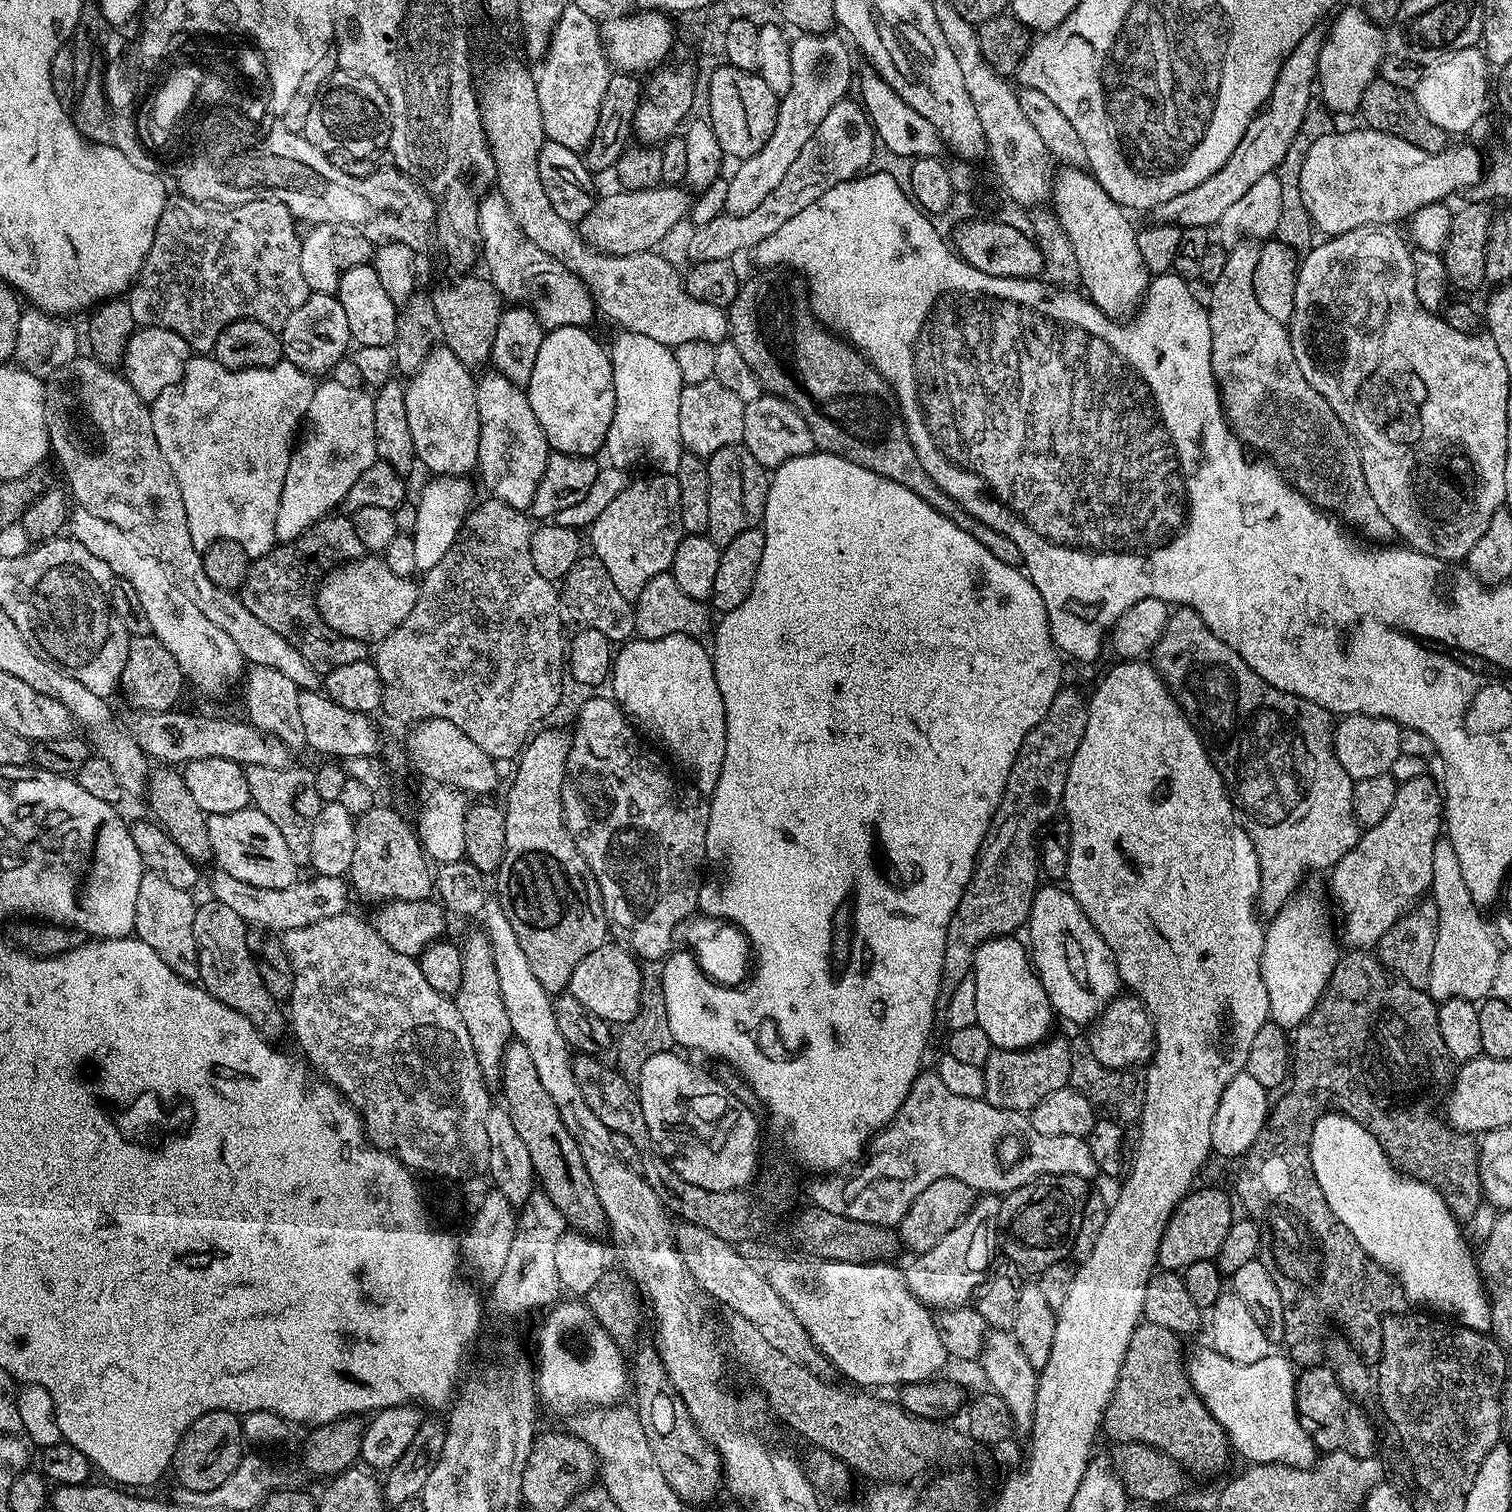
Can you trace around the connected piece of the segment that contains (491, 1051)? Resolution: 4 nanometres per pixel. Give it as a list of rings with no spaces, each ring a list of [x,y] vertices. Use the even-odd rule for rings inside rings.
[[[477,930],[465,938],[459,945],[462,960],[462,982],[458,986],[454,1003],[462,1022],[466,1022],[466,1034],[470,1034],[470,1042],[474,1046],[474,1054],[478,1058],[480,1075],[484,1083],[496,1086],[500,1083],[500,1067],[506,1046],[513,1039],[510,1030],[510,1018],[506,1018],[506,1006],[502,1006],[502,992],[498,986],[498,970],[494,970],[492,947],[487,935]]]

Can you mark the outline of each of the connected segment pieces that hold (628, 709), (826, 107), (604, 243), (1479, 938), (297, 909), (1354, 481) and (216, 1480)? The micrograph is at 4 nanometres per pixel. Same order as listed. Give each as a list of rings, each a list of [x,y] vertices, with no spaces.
[[[670,634],[666,638],[653,640],[633,638],[621,647],[624,648],[621,652],[619,649],[615,653],[610,685],[611,695],[624,715],[685,772],[683,775],[693,788],[700,791],[701,796],[708,798],[718,786],[718,774],[722,774],[722,761],[726,758],[726,710],[714,678],[711,651],[700,643],[697,637],[682,634]]]
[[[806,32],[791,41],[790,90],[779,97],[780,109],[774,122],[774,132],[766,146],[762,146],[758,154],[739,161],[735,165],[736,173],[727,177],[726,209],[729,213],[749,212],[762,206],[762,201],[777,188],[778,182],[782,182],[794,158],[802,154],[802,146],[810,142],[810,134],[818,130],[822,118],[826,118],[830,109],[849,95],[848,87],[854,84],[852,56],[848,53],[849,45],[841,40],[836,34]]]
[[[661,186],[650,190],[615,190],[600,196],[578,223],[581,238],[599,252],[621,256],[653,251],[672,231],[680,219],[689,215],[693,197],[684,186]]]
[[[1447,838],[1437,840],[1434,846],[1430,898],[1434,906],[1438,906],[1438,942],[1434,942],[1434,962],[1430,962],[1428,995],[1437,1002],[1450,998],[1483,1001],[1491,993],[1501,949],[1490,931],[1490,924],[1484,921],[1485,913],[1477,907],[1474,898],[1470,898],[1470,888],[1462,879],[1458,855]]]
[[[219,866],[213,867],[212,872],[212,893],[211,899],[222,902],[222,906],[230,906],[230,910],[238,913],[238,918],[242,918],[249,926],[262,926],[266,930],[283,934],[290,930],[298,930],[302,926],[314,926],[314,922],[322,922],[322,918],[334,918],[349,911],[348,892],[350,896],[350,884],[344,876],[326,877],[313,875],[313,880],[297,879],[295,884],[286,886],[282,890],[270,890],[262,886],[250,886],[250,882],[242,882],[234,878],[234,874],[226,874]]]
[[[1246,239],[1231,245],[1222,275],[1211,285],[1212,301],[1206,304],[1212,338],[1212,373],[1220,389],[1223,415],[1241,444],[1253,453],[1260,452],[1256,454],[1275,464],[1288,477],[1292,487],[1310,503],[1339,518],[1349,529],[1357,528],[1365,536],[1365,541],[1391,541],[1388,539],[1393,539],[1392,527],[1390,522],[1386,522],[1386,514],[1378,510],[1378,502],[1374,502],[1370,486],[1366,486],[1365,463],[1353,437],[1341,424],[1339,416],[1333,413],[1326,398],[1322,398],[1322,394],[1318,394],[1318,390],[1314,390],[1314,386],[1310,386],[1310,382],[1302,376],[1292,353],[1289,329],[1270,318],[1258,302],[1258,294],[1254,292],[1254,270],[1258,270],[1259,253],[1260,244],[1255,240]]]
[[[207,1412],[202,1414],[187,1428],[180,1438],[180,1445],[172,1459],[171,1471],[176,1472],[175,1483],[182,1488],[195,1492],[218,1490],[234,1470],[238,1470],[238,1462],[246,1454],[246,1439],[241,1428],[241,1421],[234,1412]]]

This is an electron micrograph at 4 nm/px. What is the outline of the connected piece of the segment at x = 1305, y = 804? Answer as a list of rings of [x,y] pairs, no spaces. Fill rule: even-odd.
[[[1180,606],[1169,615],[1166,622],[1166,630],[1162,634],[1160,641],[1156,643],[1154,649],[1155,656],[1154,667],[1156,671],[1164,679],[1164,684],[1168,691],[1180,703],[1180,709],[1183,710],[1189,722],[1195,726],[1197,734],[1200,735],[1200,741],[1204,744],[1204,749],[1208,751],[1208,757],[1212,759],[1212,765],[1220,771],[1220,777],[1223,778],[1224,785],[1228,788],[1228,794],[1232,798],[1232,807],[1241,826],[1244,828],[1244,832],[1252,839],[1256,856],[1260,860],[1260,889],[1256,895],[1256,907],[1259,915],[1265,921],[1270,922],[1284,909],[1284,905],[1297,895],[1298,889],[1296,887],[1303,882],[1304,875],[1311,868],[1331,870],[1347,852],[1354,850],[1354,846],[1360,841],[1362,835],[1362,825],[1356,819],[1353,808],[1354,782],[1346,774],[1346,770],[1342,770],[1342,766],[1336,757],[1336,752],[1332,748],[1332,734],[1334,731],[1333,713],[1327,712],[1322,706],[1318,706],[1306,698],[1298,698],[1294,694],[1283,692],[1274,686],[1270,686],[1270,682],[1266,682],[1257,672],[1250,670],[1250,666],[1246,666],[1244,659],[1234,650],[1230,650],[1230,646],[1226,646],[1226,642],[1222,642],[1222,638],[1215,636],[1202,622],[1200,615],[1192,608]]]

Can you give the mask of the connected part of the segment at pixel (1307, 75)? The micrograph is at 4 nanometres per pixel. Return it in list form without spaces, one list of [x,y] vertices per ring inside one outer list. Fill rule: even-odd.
[[[1323,27],[1312,28],[1294,46],[1294,50],[1286,58],[1286,62],[1278,70],[1278,78],[1274,82],[1274,90],[1270,98],[1264,103],[1263,108],[1256,113],[1250,122],[1246,134],[1242,134],[1242,142],[1226,158],[1226,166],[1206,182],[1198,182],[1194,190],[1186,190],[1186,194],[1178,194],[1178,198],[1170,198],[1170,202],[1162,202],[1150,210],[1150,216],[1158,224],[1175,224],[1177,228],[1206,228],[1211,229],[1219,225],[1222,214],[1258,182],[1258,178],[1266,178],[1277,171],[1276,167],[1288,156],[1304,119],[1308,116],[1308,107],[1312,104],[1312,88],[1318,84],[1318,60],[1322,54],[1322,46],[1326,32]]]

